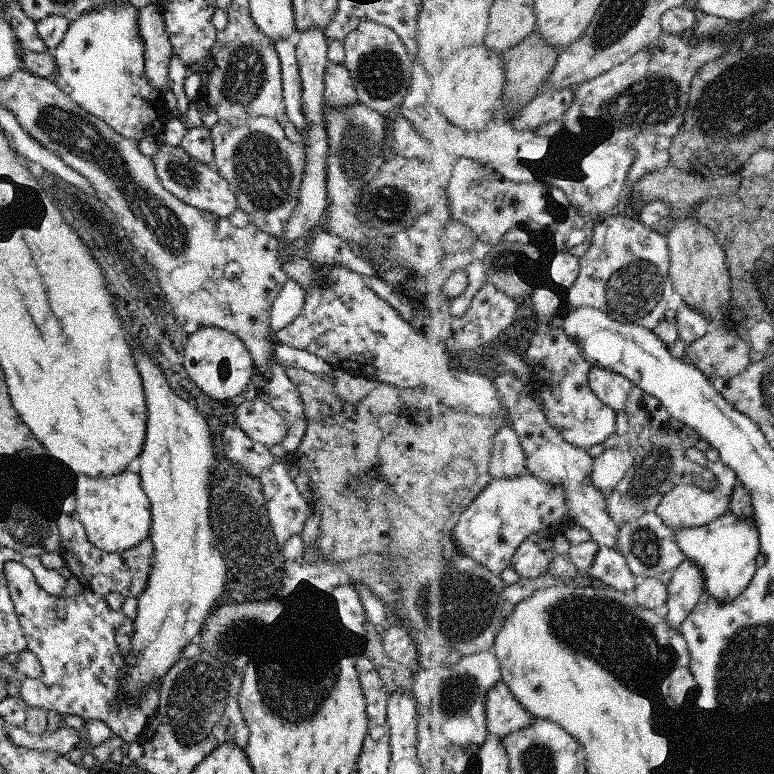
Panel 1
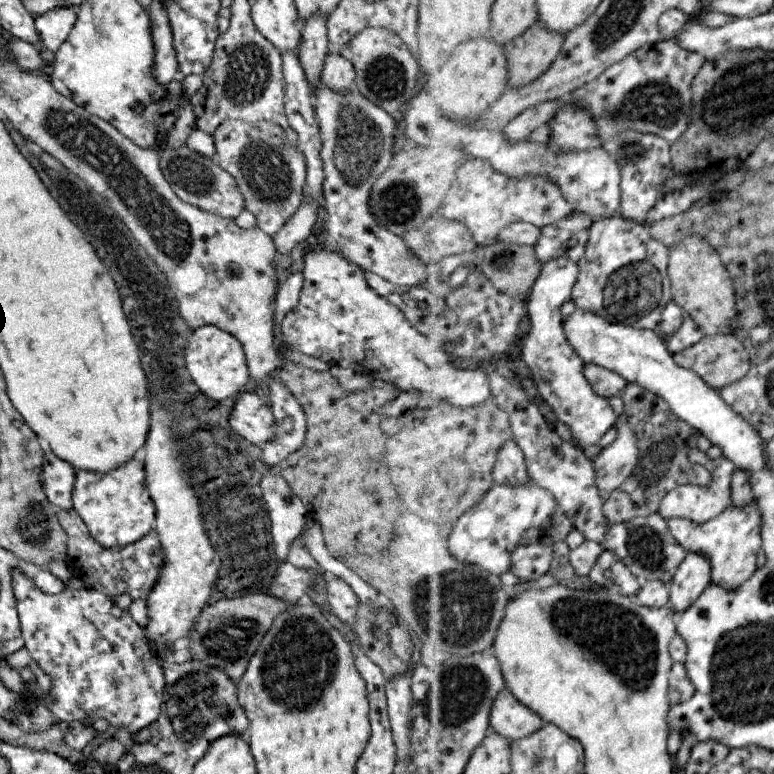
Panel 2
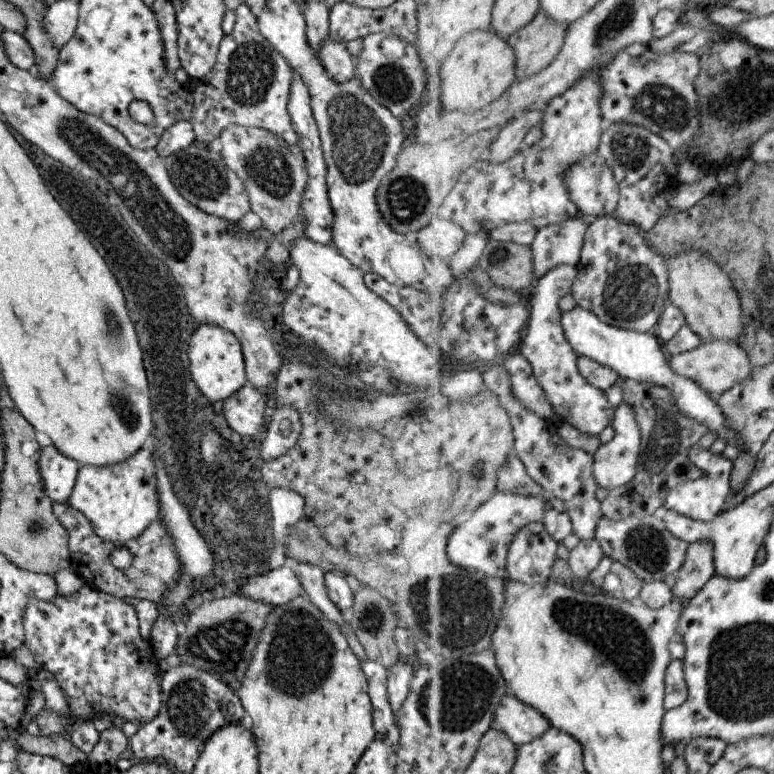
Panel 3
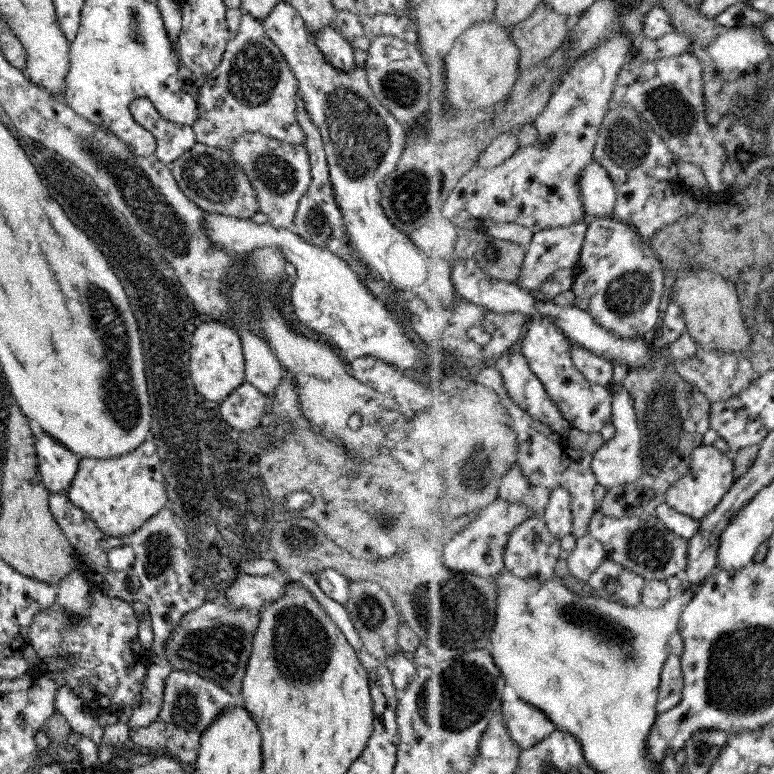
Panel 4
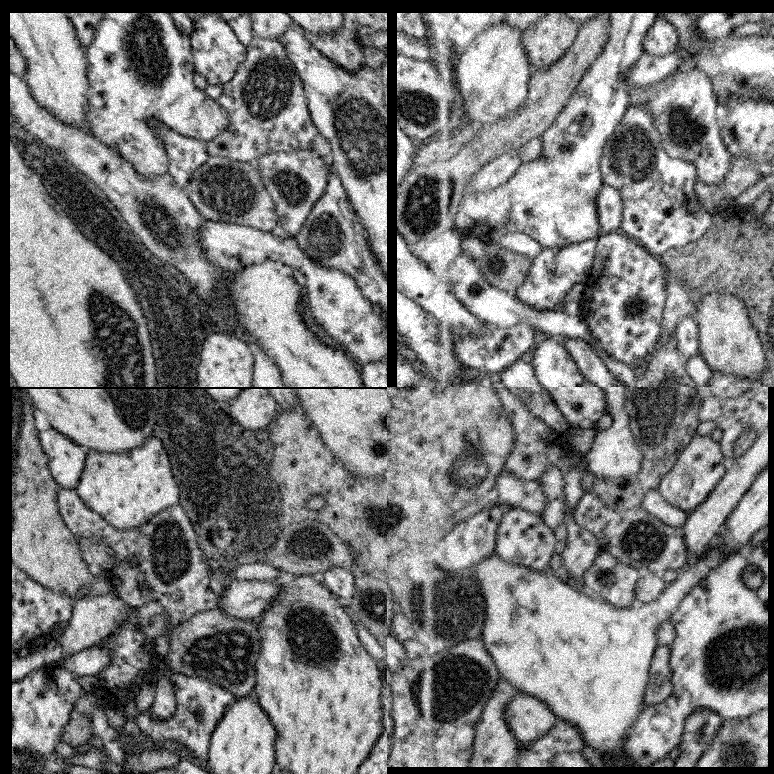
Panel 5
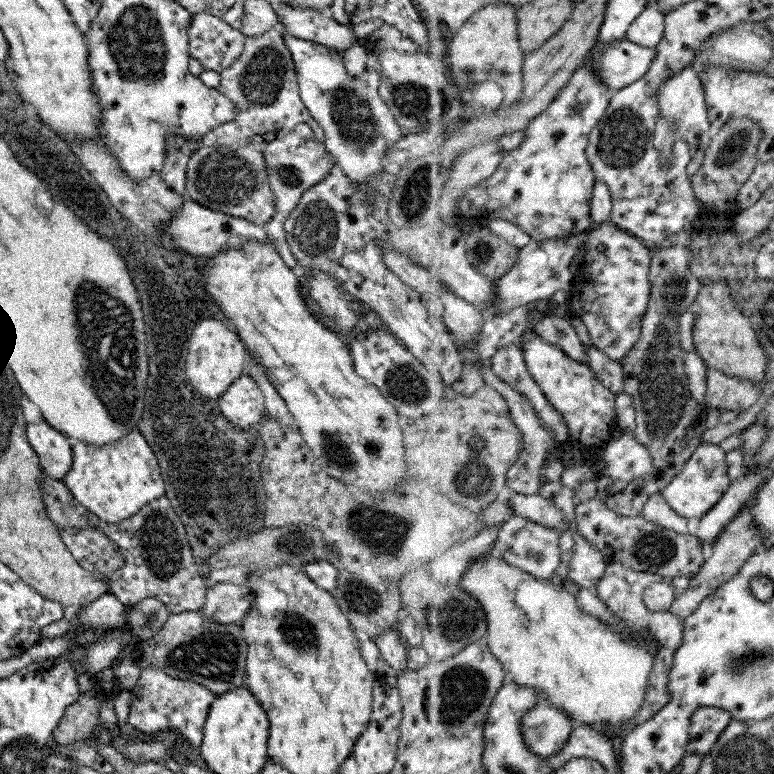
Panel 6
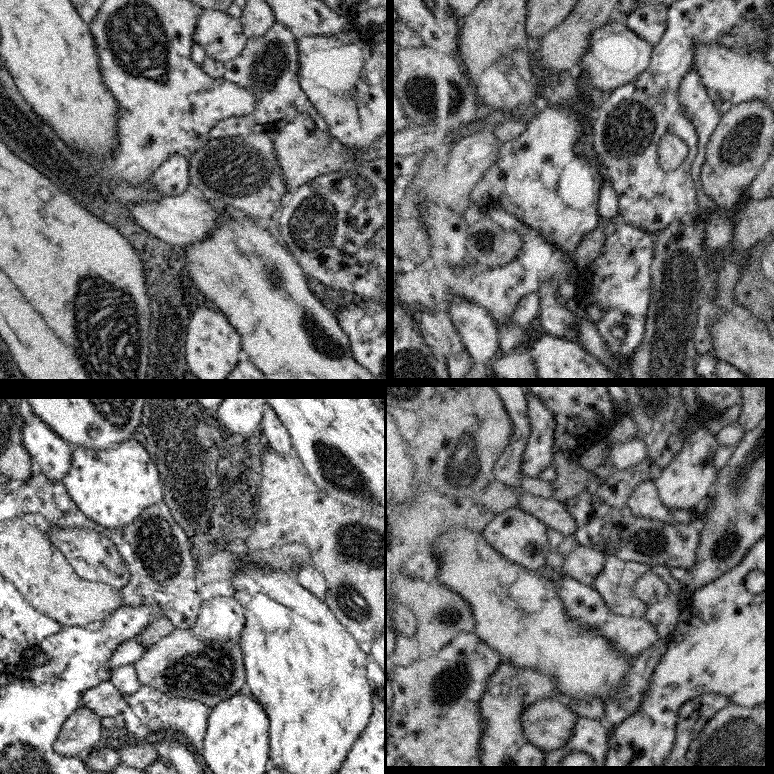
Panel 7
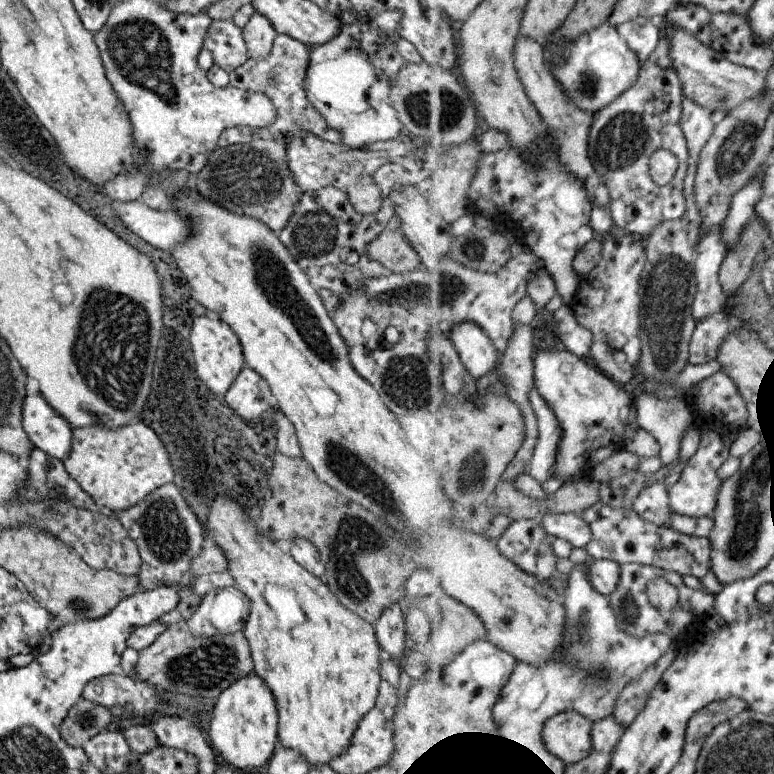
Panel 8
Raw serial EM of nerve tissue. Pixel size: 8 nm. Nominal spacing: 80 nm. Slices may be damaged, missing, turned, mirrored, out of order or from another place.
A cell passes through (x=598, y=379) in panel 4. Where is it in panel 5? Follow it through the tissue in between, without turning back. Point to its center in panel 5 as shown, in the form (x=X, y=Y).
(x=593, y=369)

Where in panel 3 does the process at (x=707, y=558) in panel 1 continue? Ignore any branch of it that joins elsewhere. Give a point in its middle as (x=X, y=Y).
(x=738, y=533)

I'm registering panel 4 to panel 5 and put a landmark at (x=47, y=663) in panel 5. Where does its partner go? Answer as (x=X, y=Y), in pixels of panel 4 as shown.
(x=36, y=661)

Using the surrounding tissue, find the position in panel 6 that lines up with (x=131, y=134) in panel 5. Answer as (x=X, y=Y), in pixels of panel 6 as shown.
(x=122, y=122)

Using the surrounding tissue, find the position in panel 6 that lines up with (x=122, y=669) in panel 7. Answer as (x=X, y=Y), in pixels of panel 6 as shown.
(x=125, y=657)

